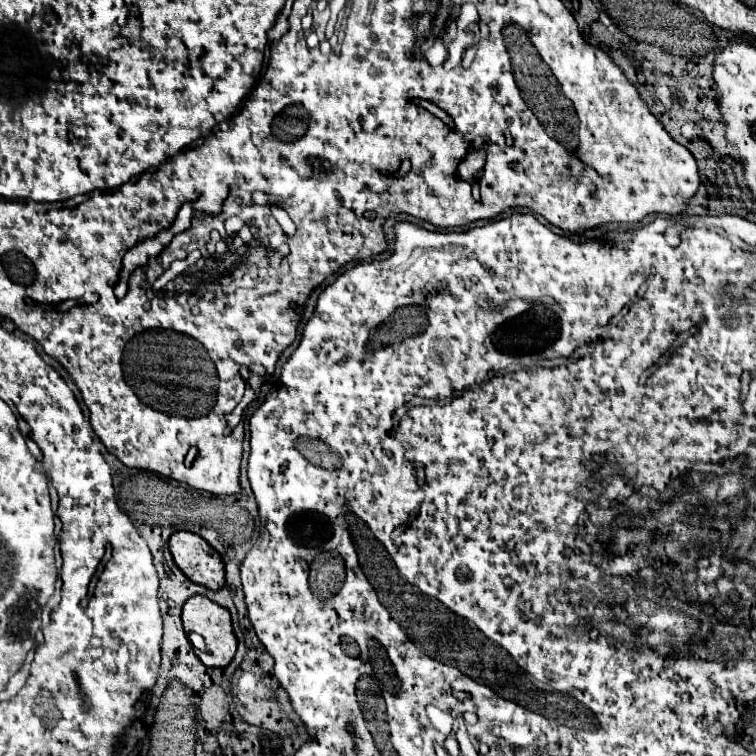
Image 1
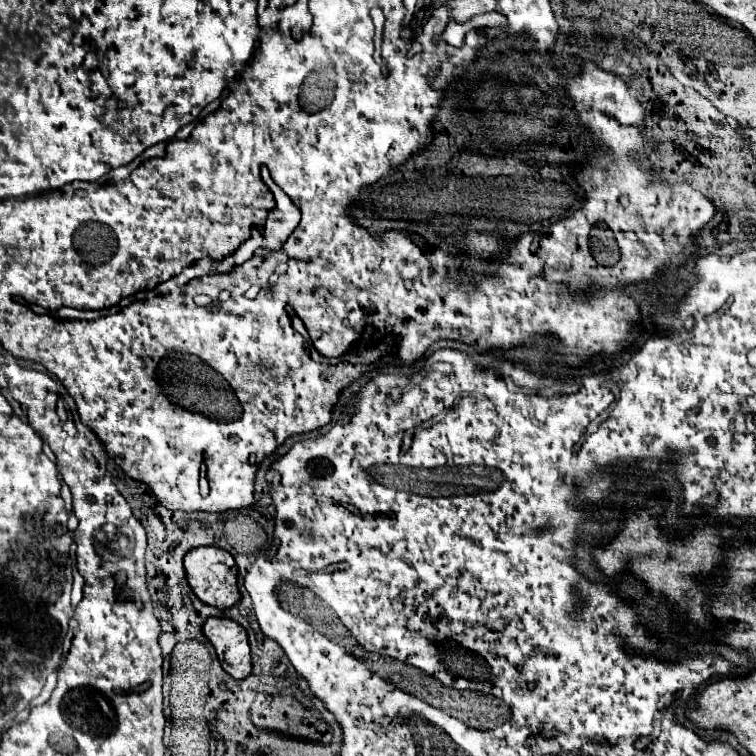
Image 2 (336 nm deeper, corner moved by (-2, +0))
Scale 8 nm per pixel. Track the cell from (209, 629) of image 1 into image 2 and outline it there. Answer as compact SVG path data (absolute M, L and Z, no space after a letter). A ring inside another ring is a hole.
M207 617L203 633L211 641L221 661L221 667L235 679L245 679L251 673L251 655L245 629L227 617Z

